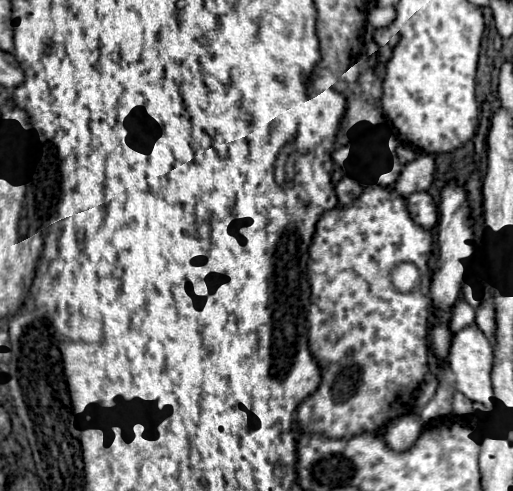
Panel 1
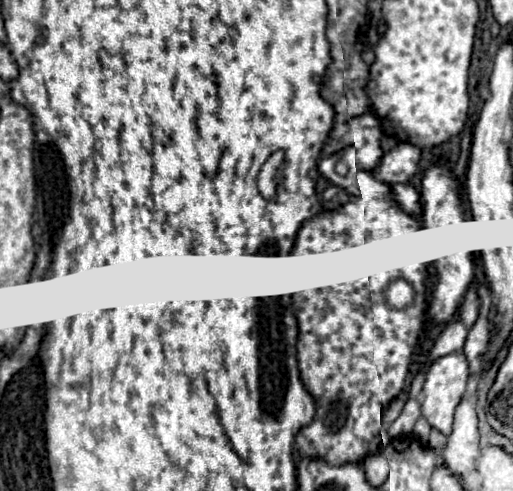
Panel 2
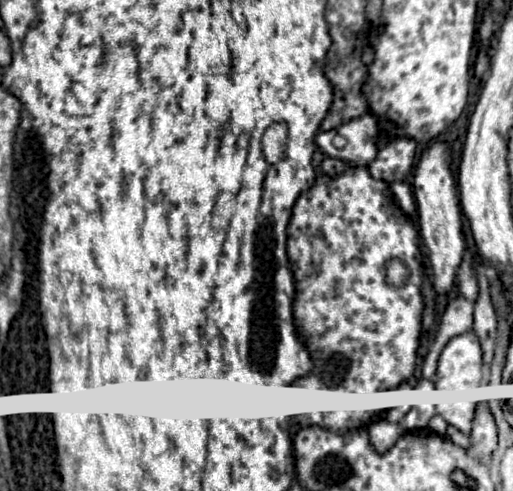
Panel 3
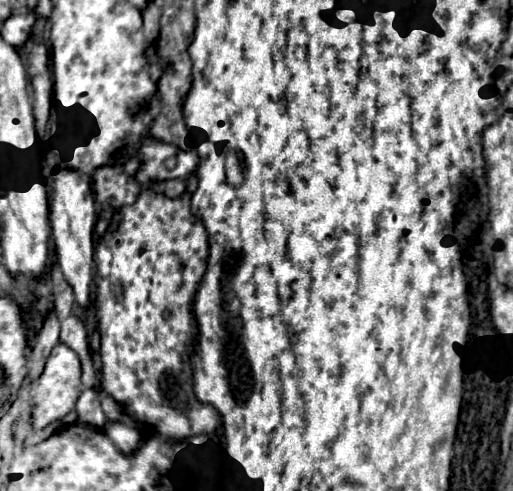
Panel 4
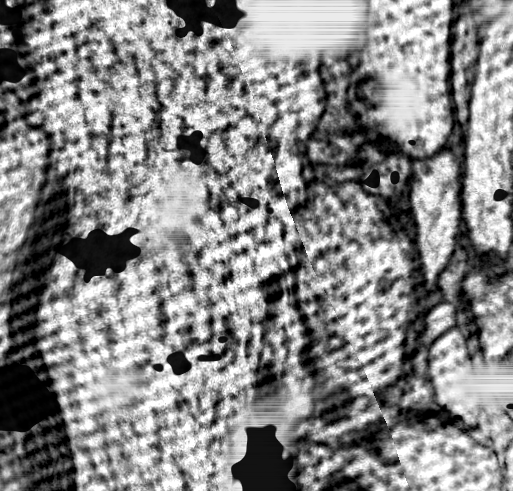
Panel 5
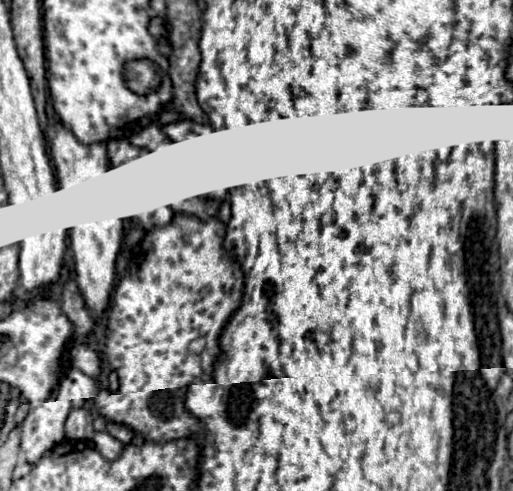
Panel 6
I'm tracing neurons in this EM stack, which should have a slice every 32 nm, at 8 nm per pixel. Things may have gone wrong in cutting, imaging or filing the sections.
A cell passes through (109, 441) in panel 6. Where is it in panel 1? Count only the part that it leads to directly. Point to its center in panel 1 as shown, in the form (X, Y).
(403, 431)

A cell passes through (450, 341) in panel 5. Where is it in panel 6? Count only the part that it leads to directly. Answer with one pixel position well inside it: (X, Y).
(42, 428)

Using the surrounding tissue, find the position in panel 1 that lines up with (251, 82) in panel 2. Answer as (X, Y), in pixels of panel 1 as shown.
(237, 78)

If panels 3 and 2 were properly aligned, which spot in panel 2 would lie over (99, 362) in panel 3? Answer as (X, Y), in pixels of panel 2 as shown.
(100, 410)

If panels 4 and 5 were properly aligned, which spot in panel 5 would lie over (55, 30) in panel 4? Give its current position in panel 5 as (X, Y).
(450, 5)

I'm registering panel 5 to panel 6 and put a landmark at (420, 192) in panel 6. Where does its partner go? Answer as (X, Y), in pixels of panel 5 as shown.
(121, 181)

